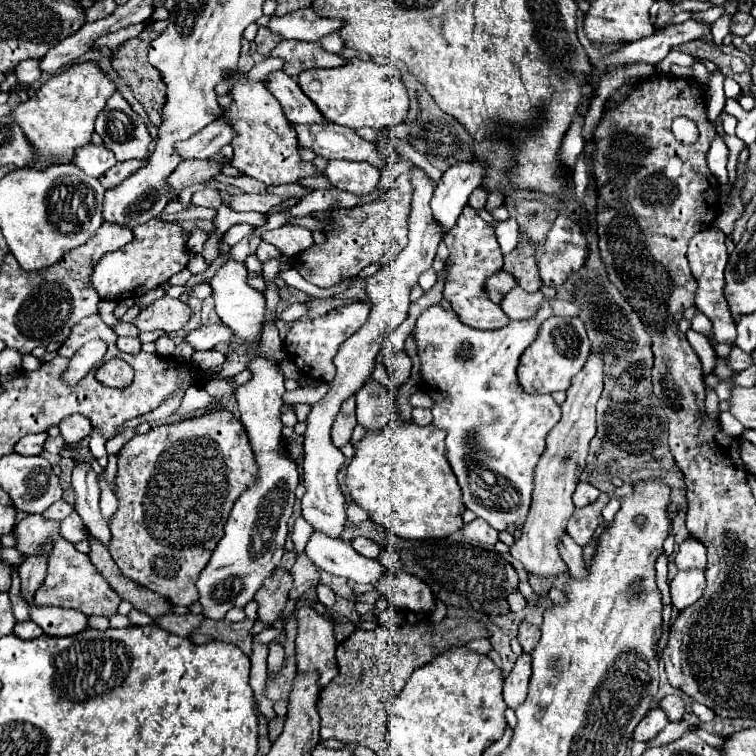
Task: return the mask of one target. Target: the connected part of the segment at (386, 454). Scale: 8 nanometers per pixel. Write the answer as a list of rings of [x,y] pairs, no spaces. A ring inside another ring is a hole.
[[[392,420],[380,432],[366,432],[364,438],[354,444],[356,454],[346,468],[346,484],[356,504],[370,514],[372,522],[386,526],[390,532],[406,540],[446,538],[464,526],[464,502],[456,476],[446,460],[444,436],[446,430],[436,428],[434,424],[418,426],[412,420]]]

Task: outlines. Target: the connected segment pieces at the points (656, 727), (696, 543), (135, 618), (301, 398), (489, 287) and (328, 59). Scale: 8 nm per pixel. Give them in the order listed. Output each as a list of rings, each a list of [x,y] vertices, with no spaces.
[[[656,706],[654,710],[648,712],[648,716],[634,730],[634,740],[638,740],[638,742],[650,742],[666,724],[668,724],[666,716],[662,714],[660,706]]]
[[[688,536],[676,554],[676,566],[680,570],[686,568],[704,568],[706,566],[706,548],[700,540],[696,540],[694,536]]]
[[[132,610],[132,612],[128,614],[128,618],[130,618],[130,622],[132,622],[134,626],[154,626],[154,624],[156,624],[152,616],[148,616],[146,612],[140,612],[140,610]]]
[[[320,384],[318,388],[298,388],[294,392],[284,392],[282,400],[284,404],[292,406],[292,404],[316,404],[318,400],[324,398],[324,394],[330,390],[330,384]]]
[[[496,272],[496,274],[492,274],[486,282],[484,282],[484,290],[486,290],[486,294],[488,294],[488,298],[492,300],[492,302],[500,302],[502,300],[502,294],[506,294],[506,290],[510,290],[510,286],[516,286],[516,282],[510,278],[510,274],[506,274],[506,272]]]
[[[282,40],[274,50],[272,56],[284,60],[284,72],[296,78],[304,70],[312,68],[338,68],[348,64],[346,58],[326,52],[320,42],[298,42],[298,40]]]

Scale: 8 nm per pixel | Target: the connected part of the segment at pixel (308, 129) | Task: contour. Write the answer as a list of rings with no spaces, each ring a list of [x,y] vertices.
[[[292,124],[298,148],[308,148],[326,160],[366,160],[376,168],[386,168],[386,160],[372,142],[362,140],[354,130],[338,124]]]

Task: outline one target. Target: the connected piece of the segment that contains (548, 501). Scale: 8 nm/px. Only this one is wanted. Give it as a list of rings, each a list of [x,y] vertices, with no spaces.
[[[590,350],[584,368],[572,378],[572,386],[566,390],[566,400],[562,404],[562,418],[550,430],[546,438],[546,450],[534,468],[534,490],[532,506],[528,518],[522,526],[522,536],[510,546],[510,554],[524,564],[528,572],[548,576],[562,574],[566,566],[558,554],[556,542],[566,532],[566,522],[574,512],[572,492],[576,490],[578,478],[586,464],[588,444],[596,434],[596,402],[602,394],[602,370],[604,362],[598,350]]]

